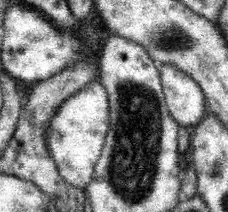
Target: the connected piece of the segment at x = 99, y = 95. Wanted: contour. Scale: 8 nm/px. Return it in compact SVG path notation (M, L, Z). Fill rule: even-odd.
M97 80L69 96L54 112L48 126L47 148L67 184L85 189L93 180L97 161L110 127L109 99L105 87Z

